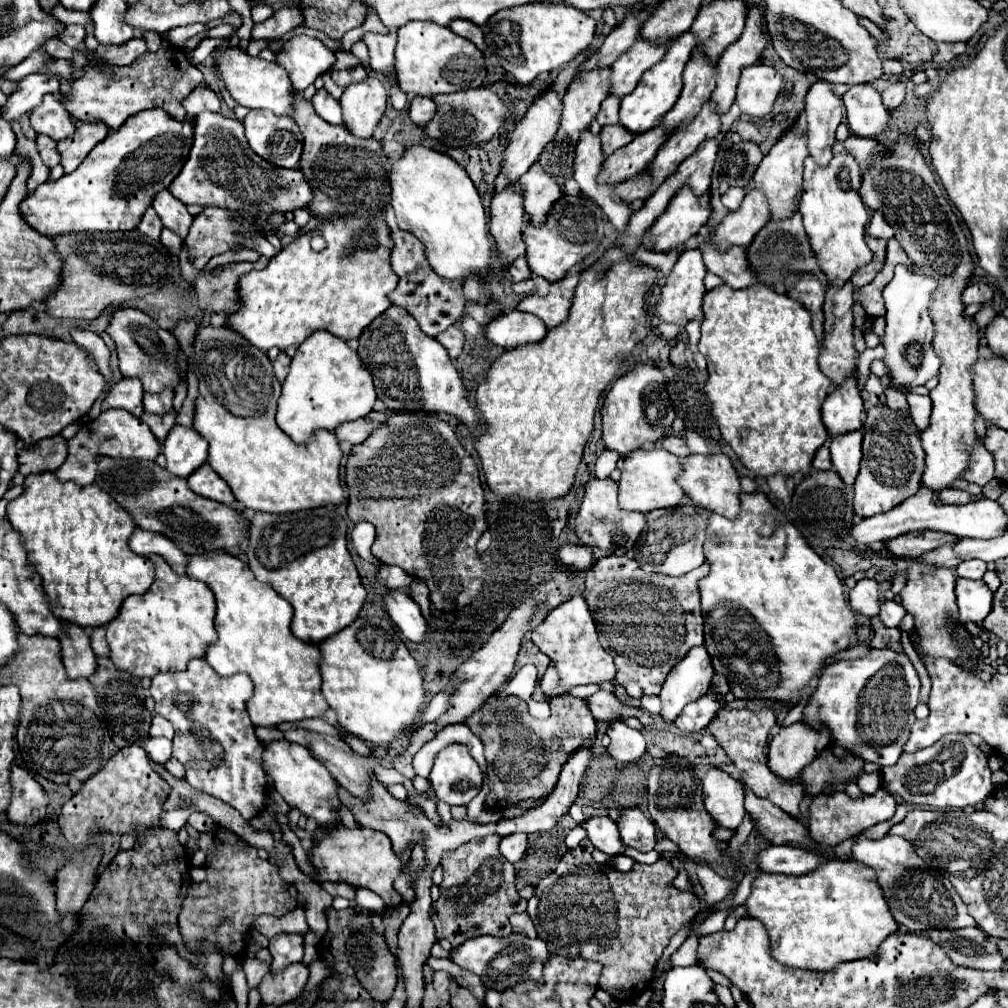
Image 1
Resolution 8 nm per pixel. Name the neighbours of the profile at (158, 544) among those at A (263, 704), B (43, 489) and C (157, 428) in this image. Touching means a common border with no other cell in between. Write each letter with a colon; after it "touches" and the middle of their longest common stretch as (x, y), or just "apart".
A: touches (185, 564)
B: touches (129, 546)
C: apart

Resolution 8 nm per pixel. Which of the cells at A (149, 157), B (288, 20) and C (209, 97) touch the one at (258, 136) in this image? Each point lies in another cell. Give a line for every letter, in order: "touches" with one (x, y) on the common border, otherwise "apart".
A: apart
B: apart
C: apart

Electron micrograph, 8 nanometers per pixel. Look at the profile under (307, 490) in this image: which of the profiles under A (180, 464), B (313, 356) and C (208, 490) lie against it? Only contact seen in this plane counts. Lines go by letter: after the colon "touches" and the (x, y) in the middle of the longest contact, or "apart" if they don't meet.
A: touches (204, 439)
B: touches (285, 432)
C: touches (223, 480)

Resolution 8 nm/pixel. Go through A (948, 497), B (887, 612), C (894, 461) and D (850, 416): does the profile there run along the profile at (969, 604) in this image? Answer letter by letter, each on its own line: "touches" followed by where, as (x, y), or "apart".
A: apart
B: apart
C: apart
D: apart

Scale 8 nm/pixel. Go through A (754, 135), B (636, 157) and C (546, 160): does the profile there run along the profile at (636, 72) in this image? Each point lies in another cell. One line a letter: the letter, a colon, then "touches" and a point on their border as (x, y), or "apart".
A: apart
B: apart
C: touches (609, 80)

